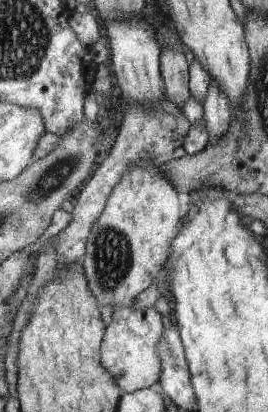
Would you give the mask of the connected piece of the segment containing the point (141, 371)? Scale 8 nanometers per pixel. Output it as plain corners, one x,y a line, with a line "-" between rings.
116,307
113,311
112,321
107,327
102,346
102,363
114,375
124,394
148,389
160,382
162,361
158,345
164,335
164,329
166,329
164,317
156,307
150,309

